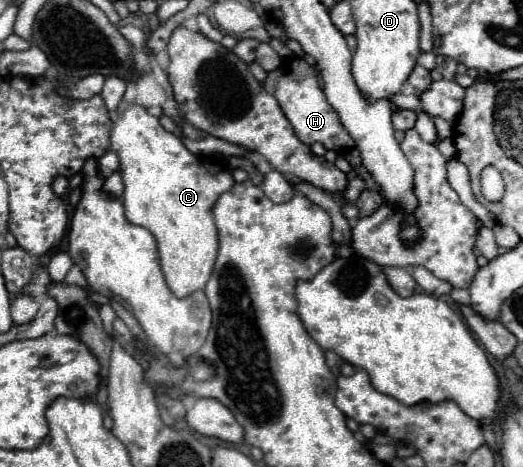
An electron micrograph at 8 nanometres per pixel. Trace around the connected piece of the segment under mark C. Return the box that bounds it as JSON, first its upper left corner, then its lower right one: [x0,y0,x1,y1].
[110,104,234,298]

